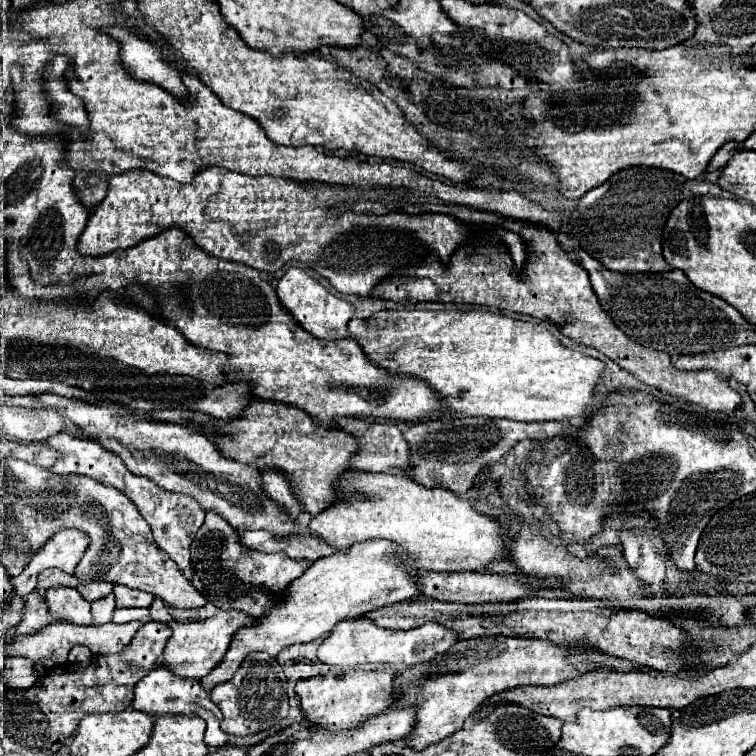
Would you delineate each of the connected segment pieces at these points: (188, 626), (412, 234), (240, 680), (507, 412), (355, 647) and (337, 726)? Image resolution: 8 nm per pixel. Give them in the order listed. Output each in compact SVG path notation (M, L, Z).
M158 597L154 599L154 603L150 607L150 615L154 621L170 623L172 637L168 639L168 643L164 647L162 665L166 665L174 675L178 675L182 679L202 679L204 675L208 675L212 671L212 667L216 667L222 661L222 657L226 655L232 635L238 631L238 627L244 627L254 621L248 615L242 615L242 611L230 609L230 611L218 611L212 619L206 619L206 621L178 623L168 615L168 607Z
M208 167L208 169L200 171L190 185L182 185L182 183L172 181L172 179L162 179L162 177L158 177L158 175L150 173L150 171L128 171L128 173L110 177L110 191L108 191L106 199L102 201L102 205L98 205L98 211L94 211L94 215L90 215L90 219L88 219L88 223L86 223L86 229L84 229L84 233L80 235L80 239L78 239L76 249L78 249L80 255L108 255L108 253L112 253L112 251L116 251L116 249L134 247L136 243L140 243L140 241L144 241L144 239L150 239L150 237L158 235L158 233L164 231L164 229L178 227L178 229L182 229L184 233L188 233L188 235L194 239L194 243L196 243L198 247L202 247L202 251L206 251L208 255L214 255L214 257L218 257L218 259L226 259L226 261L234 261L234 263L244 263L244 265L248 265L248 267L252 267L252 269L268 271L268 273L276 273L276 271L282 269L288 261L300 261L300 263L304 263L306 267L310 267L312 271L316 271L318 275L322 275L324 279L328 279L330 285L332 285L338 293L350 293L350 295L368 297L370 291L372 291L384 277L388 277L388 275L394 273L396 269L402 269L402 267L408 267L408 265L414 265L414 263L426 259L426 257L432 253L432 249L436 251L436 255L440 257L440 261L446 263L460 243L464 243L464 241L470 239L470 237L480 235L480 233L474 231L472 227L468 227L468 225L464 225L464 223L458 223L454 217L450 217L450 215L436 215L436 213L406 215L406 213L402 213L402 211L396 211L396 213L388 213L388 215L384 215L384 217L376 217L376 215L364 215L364 213L346 211L346 213L342 213L338 219L334 219L334 217L328 215L328 213L334 209L336 203L346 201L346 199L350 199L350 197L360 197L360 195L362 195L362 189L356 189L356 187L354 187L354 189L350 189L350 187L330 187L330 185L322 185L322 183L318 183L318 185L300 185L300 183L296 183L296 181L288 181L288 179L282 179L282 177L250 177L250 175L232 173L232 171L220 169L220 167Z
M248 659L236 671L230 683L220 683L212 691L212 701L220 707L224 719L220 723L224 733L248 737L260 731L270 729L278 721L288 717L288 695L286 695L286 677L278 663L258 663Z
M380 311L368 319L350 319L348 333L352 339L358 341L358 345L362 347L362 351L374 365L386 369L390 375L396 375L396 377L420 379L428 383L434 391L438 391L438 395L442 395L442 401L446 403L444 409L450 411L452 417L506 417L514 421L554 421L554 419L586 417L588 407L590 407L590 397L604 371L602 361L562 347L556 341L556 337L550 331L546 331L546 327L530 323L530 321L520 321L520 319L512 319L506 315L498 315L498 313L488 313L488 311L466 311L466 313L462 311L438 311L438 313L434 311Z
M354 619L354 621L342 621L338 627L334 627L328 637L318 647L318 659L320 663L338 665L338 667L354 667L364 663L380 663L390 667L410 667L422 661L434 659L438 653L446 653L450 645L454 645L458 639L450 635L444 627L438 627L438 623L426 623L426 627L416 627L410 631L386 631L370 619Z
M346 671L340 677L312 677L296 683L296 695L300 697L300 709L302 715L320 727L342 731L350 727L358 727L372 715L378 715L380 711L386 711L392 697L392 671Z

